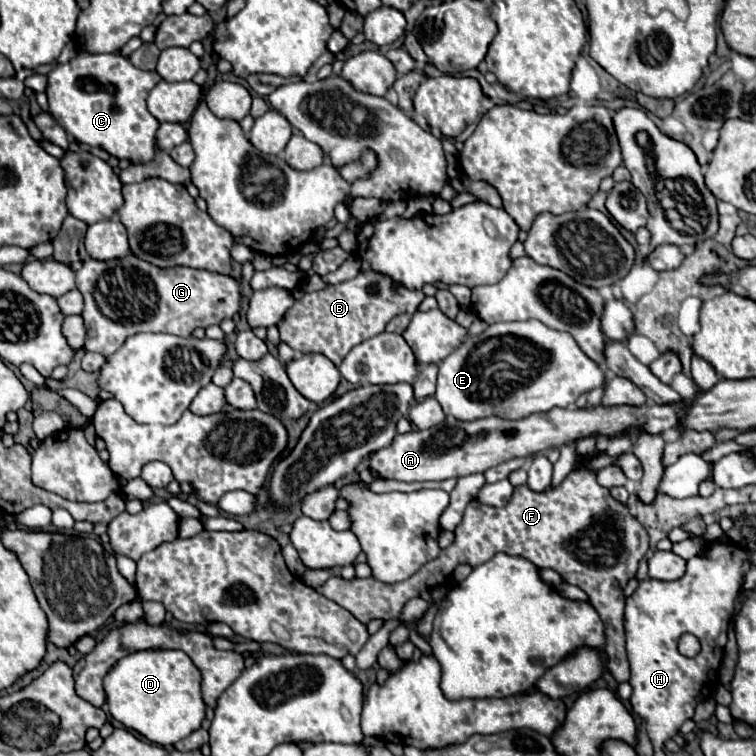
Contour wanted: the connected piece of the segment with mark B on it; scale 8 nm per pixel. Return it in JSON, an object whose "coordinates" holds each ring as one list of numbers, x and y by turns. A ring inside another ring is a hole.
{"coordinates":[[360,271,354,279,328,285,316,293,304,293,278,323,280,339,300,353,320,353,336,367,352,347,384,331,386,323,402,313,414,314,425,298,421,290,398,285,392,277,376,271]]}

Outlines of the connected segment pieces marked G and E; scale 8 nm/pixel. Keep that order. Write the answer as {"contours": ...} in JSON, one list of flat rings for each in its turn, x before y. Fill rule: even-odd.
{"contours":[[[132,253,112,261,86,259,82,269,76,271,76,289,84,297,84,349,100,355,114,353,136,333,152,331,188,337,196,327,218,325,240,309,240,285,230,275,190,267,158,269],[100,307,114,307,114,319,106,317]],[[526,319,526,321,502,321,490,325,484,333,476,337,468,337,460,347,456,347,442,363,440,363,440,373,438,373,438,389,436,389,436,399,442,405,446,415,452,415,458,421,476,421,482,417,498,415,498,417,510,417,510,419,522,419,532,413,546,413,554,407,568,407,572,405,582,393,588,393,596,387,604,385,604,371,600,369,598,363,594,363,574,341,570,333,554,331,542,325,536,319],[490,337,520,337,536,347,548,351,548,361,540,371,518,383,510,383,502,379,498,371,492,371,492,367,486,367,486,361,478,361,476,357,470,357,470,351,480,345,482,341]]]}

